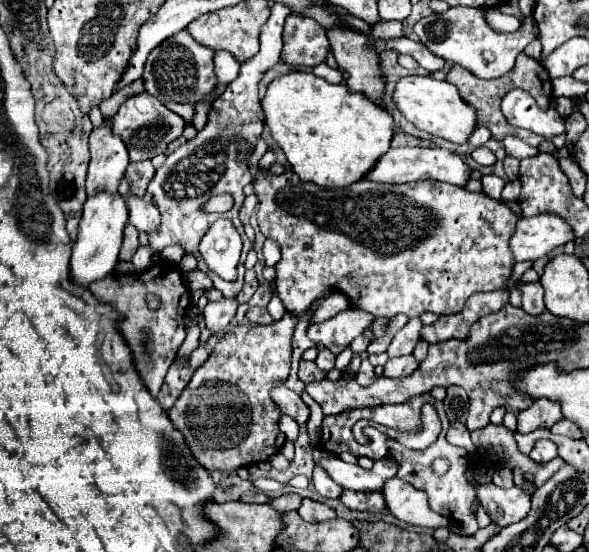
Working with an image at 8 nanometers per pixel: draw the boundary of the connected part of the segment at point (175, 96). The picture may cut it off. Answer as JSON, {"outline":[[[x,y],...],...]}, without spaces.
{"outline":[[[180,30],[150,52],[142,78],[146,92],[158,98],[162,104],[166,104],[172,112],[180,114],[186,122],[194,120],[198,102],[202,102],[204,98],[216,100],[216,96],[212,96],[218,86],[214,74],[214,52],[198,44],[188,30]]]}

